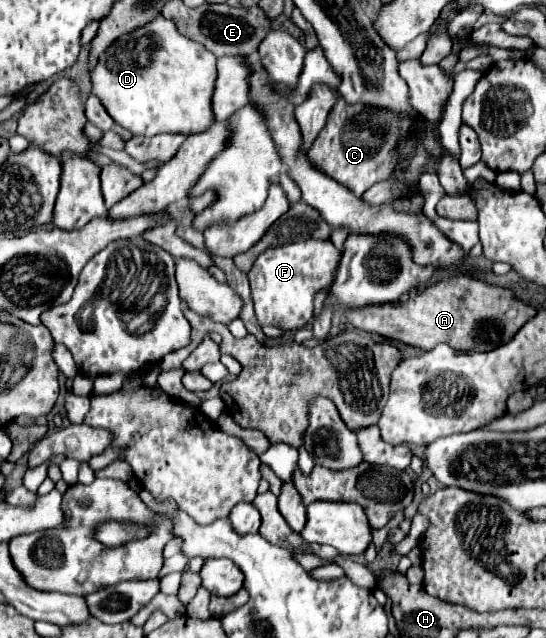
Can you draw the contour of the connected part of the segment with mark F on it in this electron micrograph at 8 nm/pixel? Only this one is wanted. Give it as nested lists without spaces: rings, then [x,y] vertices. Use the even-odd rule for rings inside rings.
[[[306,239],[268,249],[260,255],[250,273],[250,289],[258,323],[276,325],[284,331],[296,331],[314,317],[314,297],[334,281],[342,251],[330,239]]]

